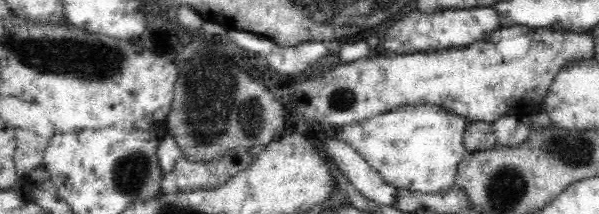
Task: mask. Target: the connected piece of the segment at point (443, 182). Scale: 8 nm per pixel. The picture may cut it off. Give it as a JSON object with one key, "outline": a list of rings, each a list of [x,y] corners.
{"outline":[[[420,104],[400,106],[364,122],[346,123],[337,128],[334,137],[354,148],[379,173],[386,184],[424,194],[441,193],[455,183],[457,164],[467,153],[463,143],[463,134],[468,124],[466,119],[447,112],[444,105]]]}

